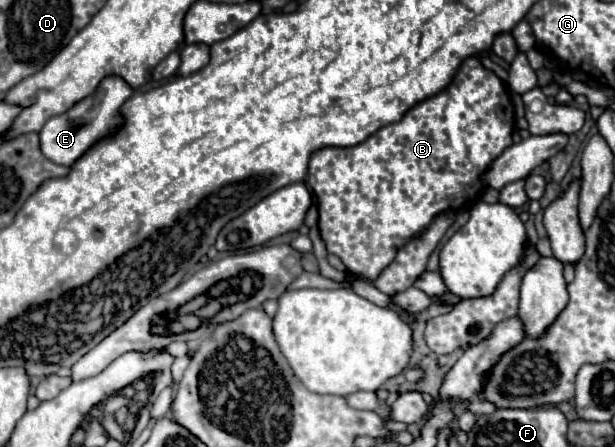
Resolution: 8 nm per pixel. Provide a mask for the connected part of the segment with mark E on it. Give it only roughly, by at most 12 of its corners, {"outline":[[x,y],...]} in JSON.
{"outline":[[118,76],[40,132],[42,154],[72,166],[114,134],[132,88]]}

